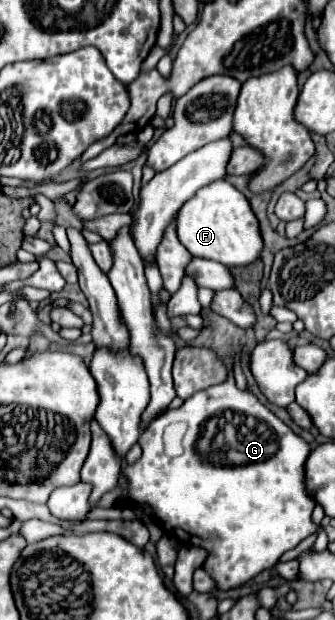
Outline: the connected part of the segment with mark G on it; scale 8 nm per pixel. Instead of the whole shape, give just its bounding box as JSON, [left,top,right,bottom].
[48,371,318,591]

